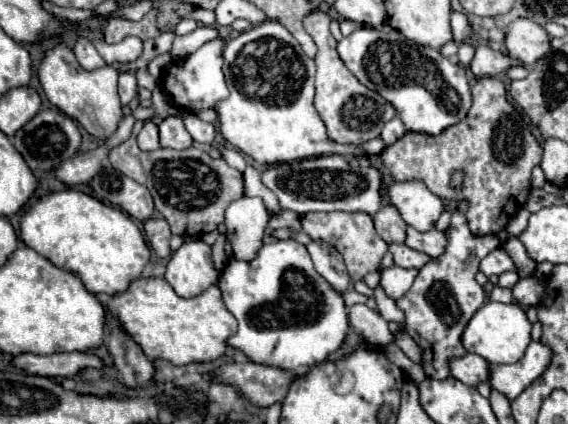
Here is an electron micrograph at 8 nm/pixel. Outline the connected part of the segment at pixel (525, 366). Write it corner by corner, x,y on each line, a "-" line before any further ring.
531,341
521,361
513,365
491,365
491,387
513,401
531,381
545,373
547,365
551,365
551,349
543,341

